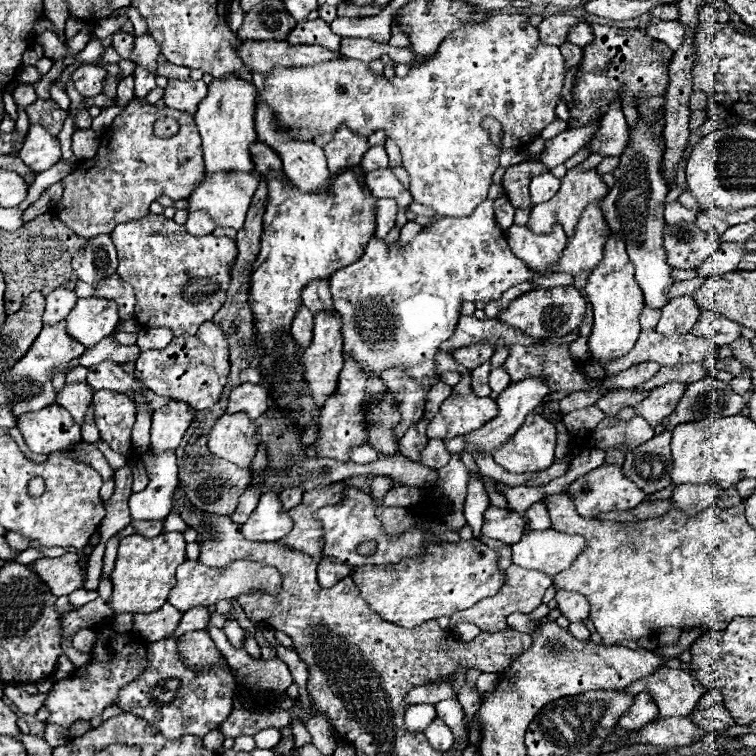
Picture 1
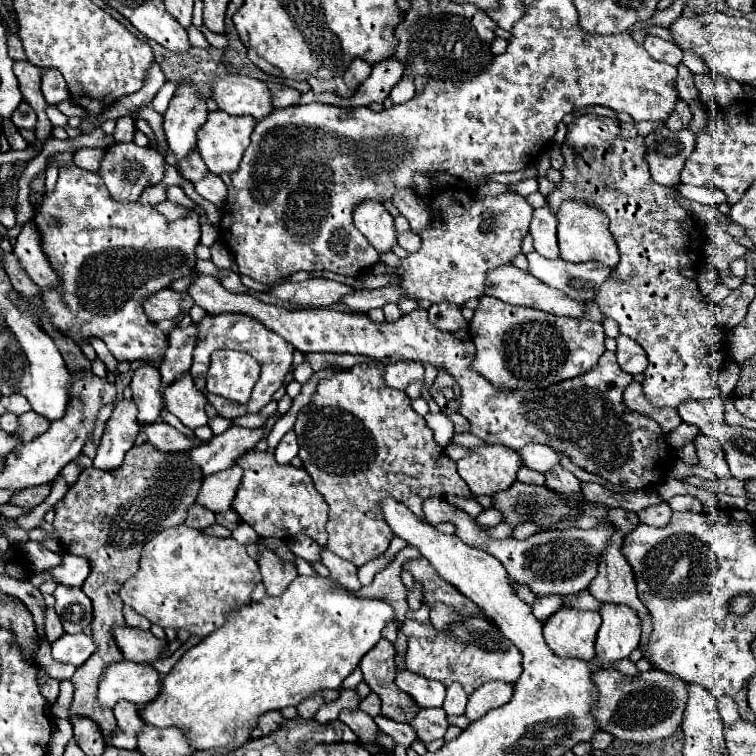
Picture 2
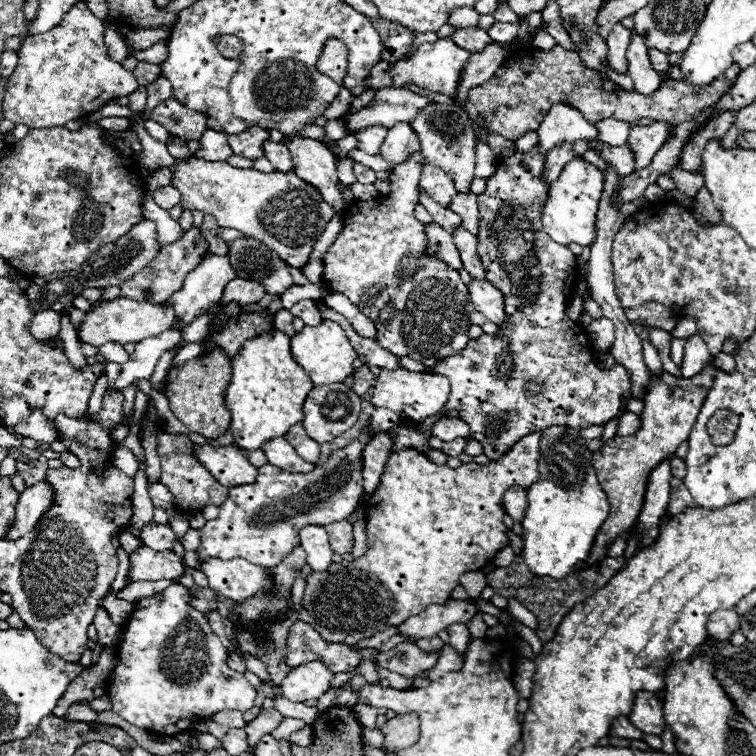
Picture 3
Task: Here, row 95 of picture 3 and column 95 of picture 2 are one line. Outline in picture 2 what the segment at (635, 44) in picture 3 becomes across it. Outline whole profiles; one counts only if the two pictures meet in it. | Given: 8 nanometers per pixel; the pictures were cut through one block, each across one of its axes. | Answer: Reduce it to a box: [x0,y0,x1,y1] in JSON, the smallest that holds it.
[52,634,96,666]

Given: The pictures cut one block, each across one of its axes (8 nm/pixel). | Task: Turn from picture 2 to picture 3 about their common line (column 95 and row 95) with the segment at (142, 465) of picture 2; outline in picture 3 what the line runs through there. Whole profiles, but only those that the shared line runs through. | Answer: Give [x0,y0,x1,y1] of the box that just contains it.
[468,44,740,140]

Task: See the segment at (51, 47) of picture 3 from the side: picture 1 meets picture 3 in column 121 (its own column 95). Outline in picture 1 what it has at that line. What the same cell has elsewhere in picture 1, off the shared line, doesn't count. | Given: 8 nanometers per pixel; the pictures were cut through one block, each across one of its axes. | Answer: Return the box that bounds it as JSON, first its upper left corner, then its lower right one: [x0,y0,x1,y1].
[72,64,106,96]

